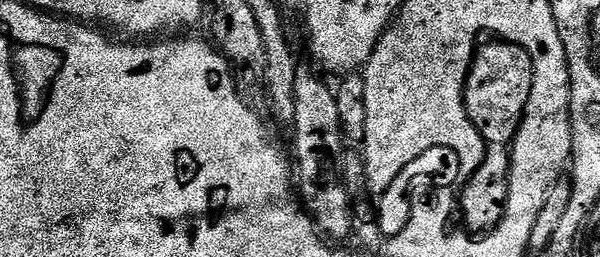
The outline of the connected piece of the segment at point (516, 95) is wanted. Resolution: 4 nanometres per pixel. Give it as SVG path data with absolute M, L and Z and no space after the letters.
M491 40L477 49L475 60L466 84L466 112L490 145L477 171L464 183L459 198L459 208L465 218L466 229L473 234L486 234L503 220L504 206L508 200L508 178L511 170L510 145L526 112L529 94L532 92L532 60L525 49L507 41Z

